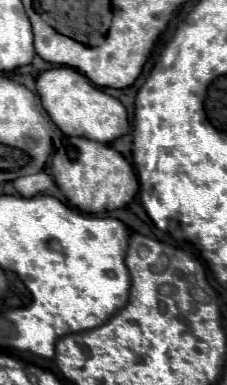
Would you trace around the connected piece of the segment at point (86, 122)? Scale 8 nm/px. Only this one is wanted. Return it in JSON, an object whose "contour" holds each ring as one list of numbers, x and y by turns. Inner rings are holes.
{"contour":[[54,67,42,71,36,79,36,91,42,107,64,135,78,135,100,143,110,143,128,131,128,115,124,105,112,95,94,87,82,73,70,67]]}

